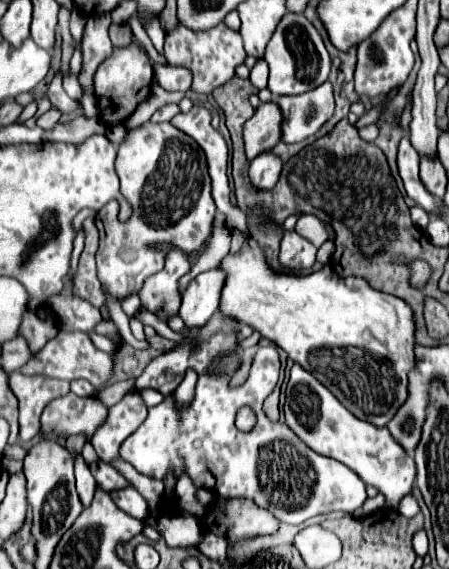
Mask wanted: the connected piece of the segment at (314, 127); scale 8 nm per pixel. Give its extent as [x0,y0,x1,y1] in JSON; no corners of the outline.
[277,82,333,144]

